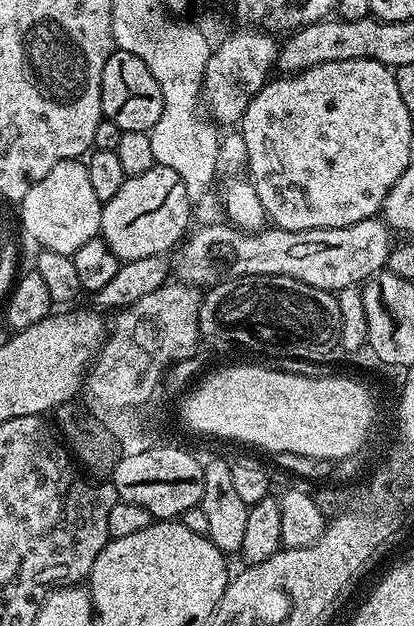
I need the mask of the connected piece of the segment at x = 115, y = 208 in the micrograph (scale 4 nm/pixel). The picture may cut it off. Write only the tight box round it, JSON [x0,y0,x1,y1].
[99,164,193,263]

